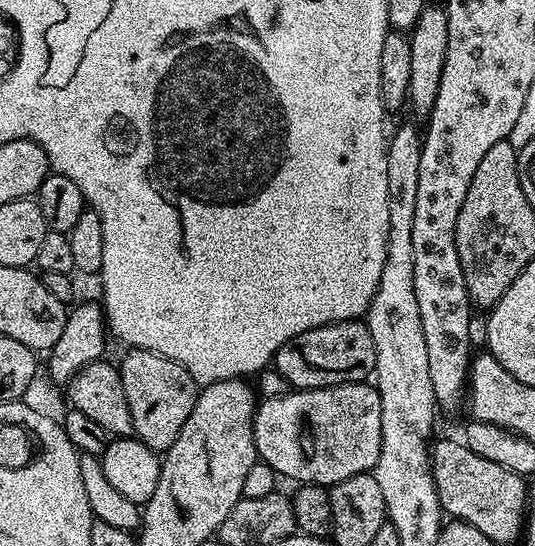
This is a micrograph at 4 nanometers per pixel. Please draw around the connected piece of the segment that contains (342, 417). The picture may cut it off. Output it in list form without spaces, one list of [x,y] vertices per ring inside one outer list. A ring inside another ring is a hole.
[[[368,381],[344,382],[318,390],[293,390],[278,398],[264,399],[253,415],[253,439],[258,459],[267,463],[282,479],[294,478],[297,484],[328,488],[356,474],[368,474],[379,460],[383,440],[379,392],[376,385]]]

